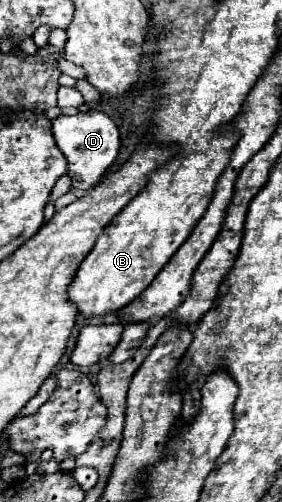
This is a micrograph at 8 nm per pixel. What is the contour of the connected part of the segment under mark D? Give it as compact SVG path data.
M99 110L79 112L73 116L59 114L53 120L53 136L55 136L57 146L61 148L61 152L65 154L69 162L67 176L73 180L73 188L77 190L93 188L101 180L105 170L113 164L119 152L119 130L115 122Z

